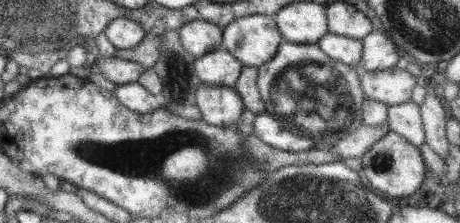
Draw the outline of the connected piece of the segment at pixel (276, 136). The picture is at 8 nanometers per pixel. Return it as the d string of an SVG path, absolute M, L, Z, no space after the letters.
M268 111L256 114L252 123L252 134L263 143L280 150L283 149L283 151L303 151L303 149L313 147L311 139L305 139L302 136L281 129L279 121Z

